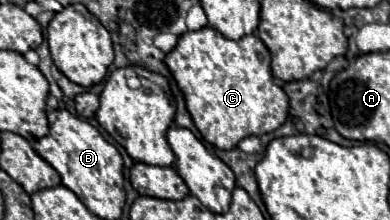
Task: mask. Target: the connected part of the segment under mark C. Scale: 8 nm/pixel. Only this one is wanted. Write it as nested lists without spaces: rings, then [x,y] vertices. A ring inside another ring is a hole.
[[[209,26],[179,36],[177,46],[165,56],[165,64],[185,96],[187,112],[191,114],[197,130],[209,144],[213,144],[219,150],[231,150],[237,146],[239,140],[251,134],[255,136],[267,134],[285,122],[289,106],[287,94],[283,94],[283,88],[273,82],[269,62],[271,62],[269,50],[255,34],[243,36],[241,40],[229,40]]]

